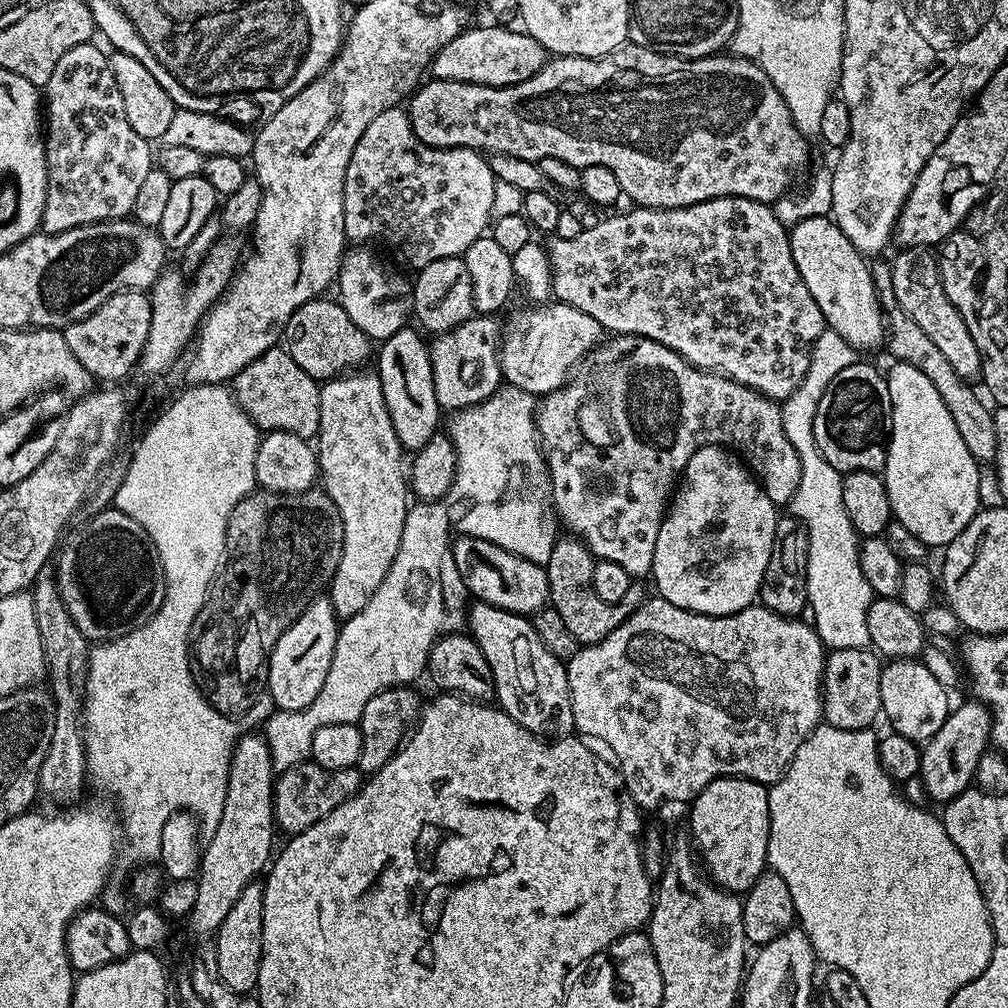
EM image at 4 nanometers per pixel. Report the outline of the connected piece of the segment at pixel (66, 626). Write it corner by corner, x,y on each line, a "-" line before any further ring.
45,570
36,575
36,580
30,589
32,605
34,606
34,618
38,622
38,638
42,638
42,650
44,651
44,663
46,665
47,679
52,679
50,691
52,700
56,704
56,717
54,718
54,734
50,738
50,750
46,750
46,758
42,758
42,770
40,771
39,795
49,796
57,800
57,805
68,806
80,796
84,784
86,788
86,754
84,753
84,733
82,731
82,713
86,708
84,700
84,679
88,676
88,648
90,641
78,630
74,618
70,618
70,610
66,610
66,602
62,602
62,596
56,585
53,573

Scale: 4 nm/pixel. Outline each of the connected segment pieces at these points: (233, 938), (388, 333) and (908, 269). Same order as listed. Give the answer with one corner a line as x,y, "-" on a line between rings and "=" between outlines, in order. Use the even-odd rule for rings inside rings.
253,882
247,884
238,894
238,902
230,906
230,914
222,918
220,927
215,929
216,944
216,969
220,980
230,990
252,994
256,991
256,979
262,958
262,910
264,909
263,883
=
352,246
345,251
338,277
338,303
350,314
350,322
365,332
369,340
383,342
409,323
412,316
412,285
400,272
383,264
368,246
=
904,248
896,257
891,257
894,294
900,308
906,310
906,314
910,314
914,322
918,322
919,328
926,333
926,338
931,338
934,346
942,350
942,355
950,362
950,366
954,366
955,372
966,381
979,381
982,358
978,354
978,348
974,346
966,322
943,289
937,257
930,253
928,248

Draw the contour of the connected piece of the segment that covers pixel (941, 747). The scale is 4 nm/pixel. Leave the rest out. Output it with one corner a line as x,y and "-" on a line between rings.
971,702
951,709
938,729
938,734
930,738
920,754
919,783
924,783
924,792
932,800
947,802
973,787
975,771
984,753
989,751
992,739
992,714
985,704

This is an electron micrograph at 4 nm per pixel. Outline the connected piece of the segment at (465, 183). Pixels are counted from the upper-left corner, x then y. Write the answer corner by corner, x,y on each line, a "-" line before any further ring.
397,106
378,114
370,126
366,126
366,134
358,138
358,146
354,146
354,154
350,158
350,166
346,170
346,182
344,183
344,235
352,242
372,242
368,240
381,240
384,244
396,248
396,252
412,267
419,270
430,262
438,262
438,258
450,258
451,256
463,257
464,252
479,236
485,235
486,229
492,220
492,207
494,206
494,186
496,176
490,170
487,159
474,148
431,148
426,146
412,129
412,123
407,111

